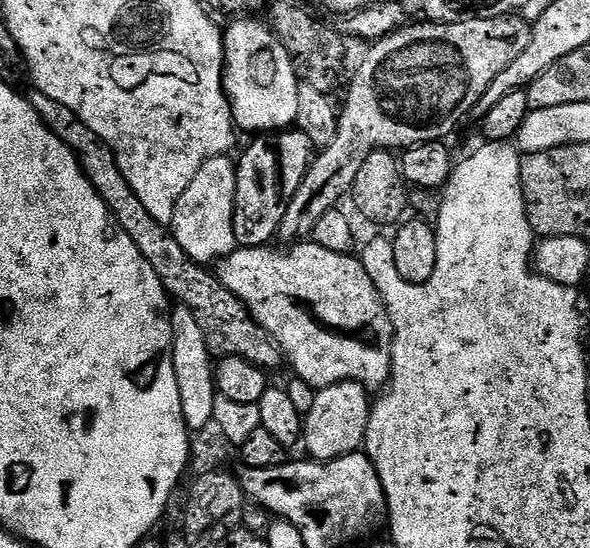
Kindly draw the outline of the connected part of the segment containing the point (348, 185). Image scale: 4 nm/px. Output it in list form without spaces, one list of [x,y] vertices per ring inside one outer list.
[[[506,16],[504,18],[480,18],[479,20],[463,20],[462,22],[430,22],[421,20],[418,26],[407,24],[394,34],[389,34],[386,38],[380,38],[368,47],[369,50],[365,54],[365,59],[361,62],[361,67],[357,70],[357,75],[353,78],[353,83],[349,86],[349,95],[345,98],[345,107],[340,107],[339,117],[337,120],[337,135],[334,142],[326,147],[323,152],[318,153],[316,157],[309,163],[309,170],[305,174],[305,179],[299,184],[299,188],[295,192],[295,196],[289,201],[287,212],[281,221],[279,231],[280,237],[293,238],[289,240],[301,240],[306,236],[312,235],[315,224],[319,224],[319,220],[327,211],[334,209],[338,205],[337,202],[341,197],[348,195],[355,184],[355,176],[359,176],[359,168],[363,168],[363,160],[367,160],[367,156],[371,156],[374,150],[387,150],[390,152],[401,152],[411,146],[421,146],[425,142],[440,142],[448,139],[448,134],[466,118],[472,115],[475,104],[479,100],[479,96],[483,96],[483,92],[487,92],[487,88],[491,85],[491,80],[495,80],[495,76],[499,76],[499,72],[503,72],[503,68],[507,68],[519,56],[519,52],[523,52],[527,48],[527,44],[531,44],[531,32],[533,27],[531,22],[522,16]]]

